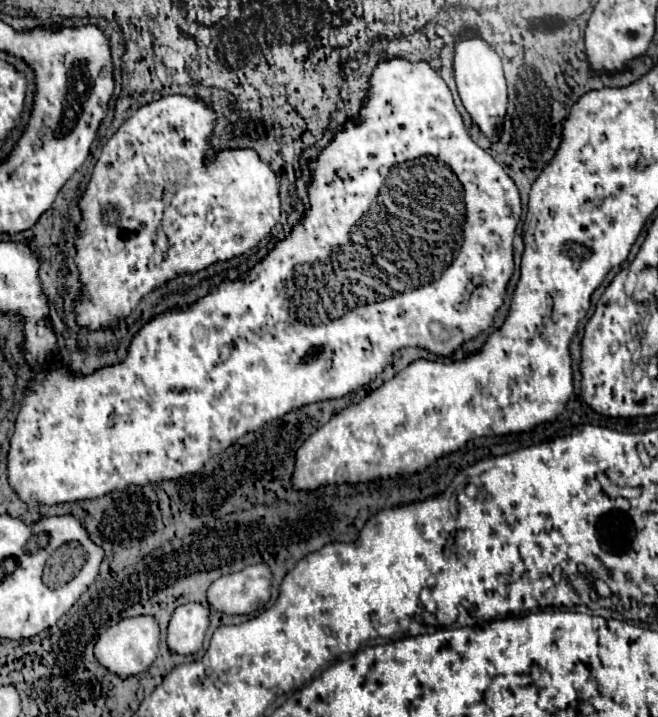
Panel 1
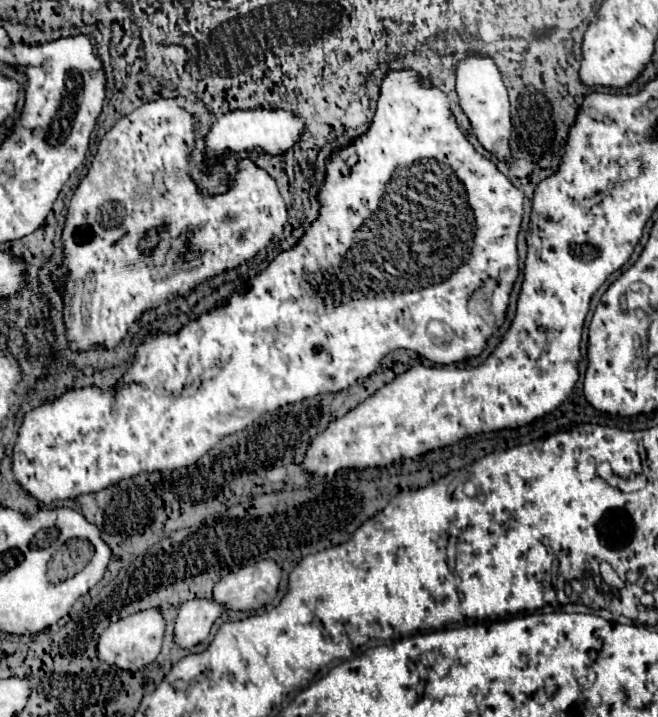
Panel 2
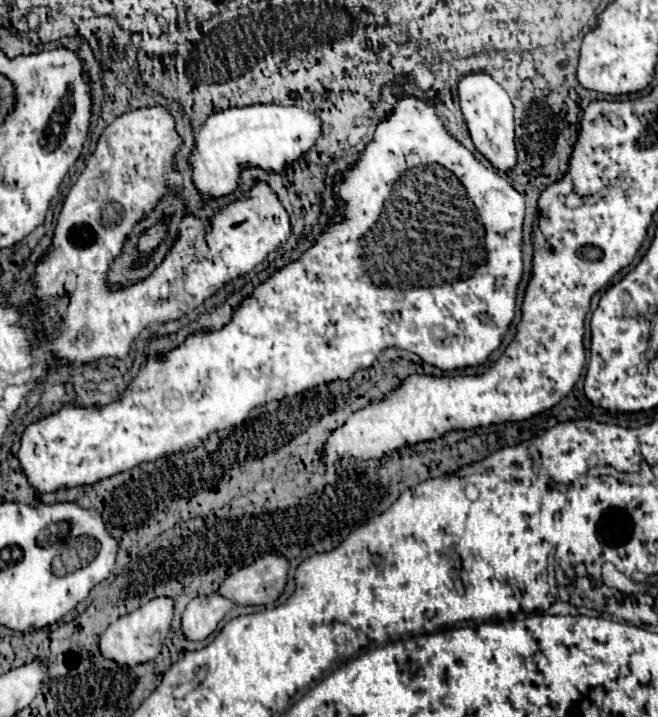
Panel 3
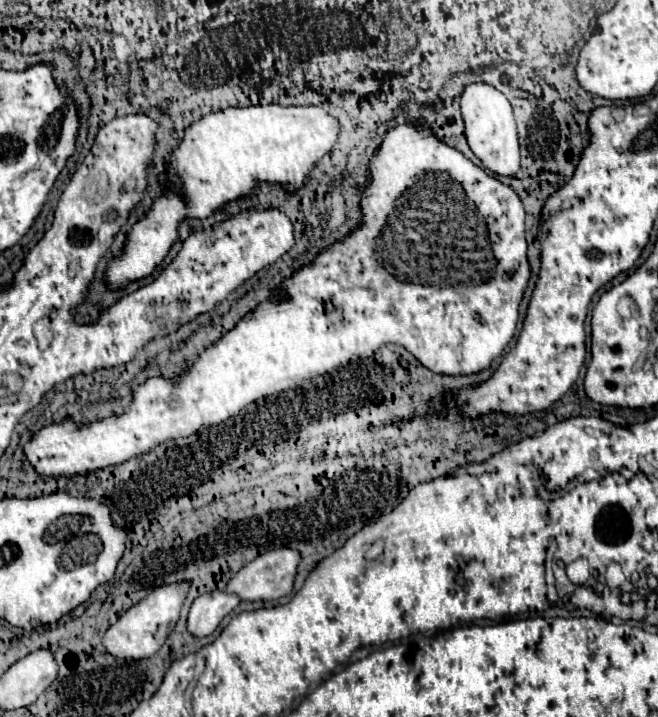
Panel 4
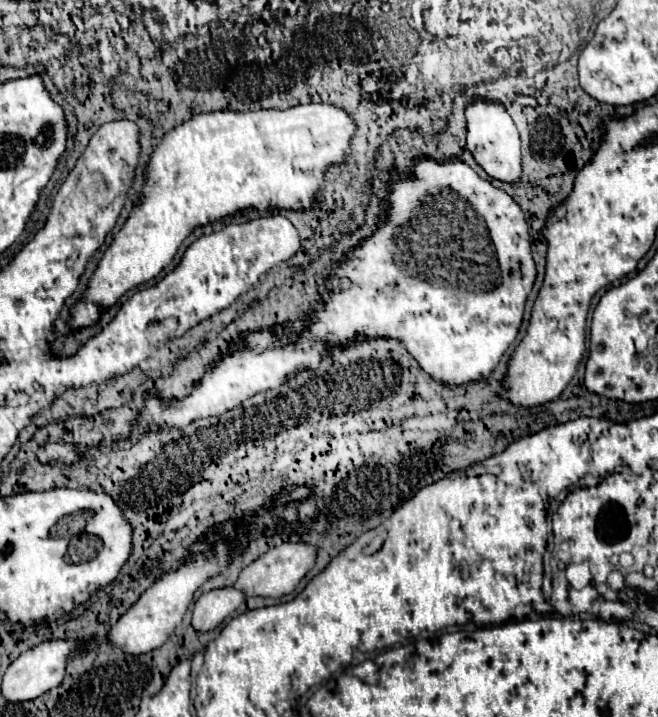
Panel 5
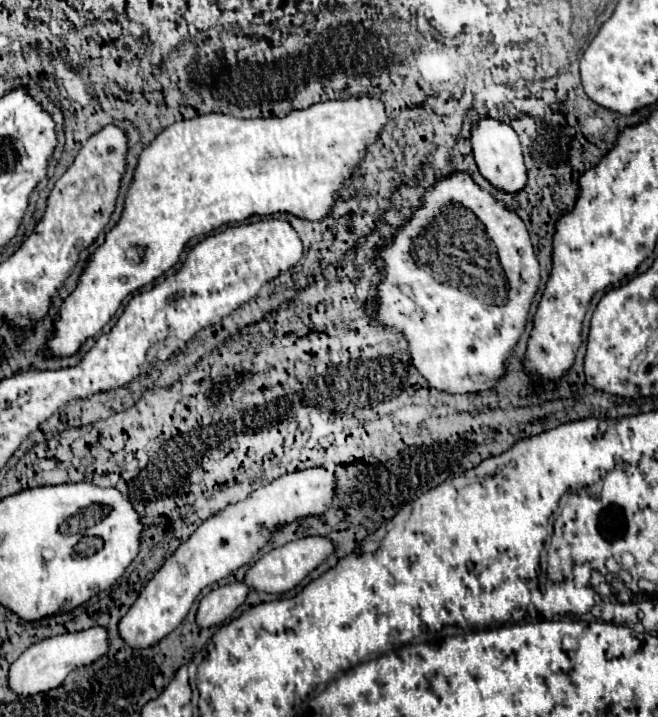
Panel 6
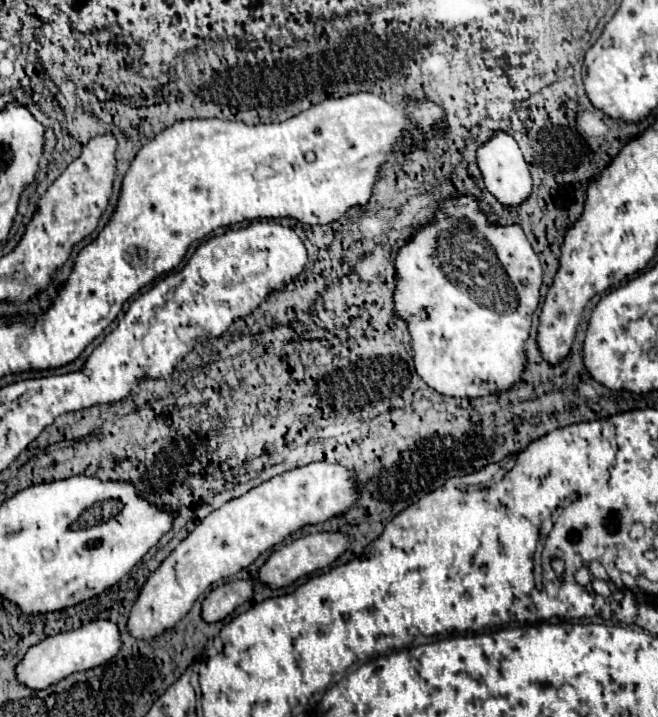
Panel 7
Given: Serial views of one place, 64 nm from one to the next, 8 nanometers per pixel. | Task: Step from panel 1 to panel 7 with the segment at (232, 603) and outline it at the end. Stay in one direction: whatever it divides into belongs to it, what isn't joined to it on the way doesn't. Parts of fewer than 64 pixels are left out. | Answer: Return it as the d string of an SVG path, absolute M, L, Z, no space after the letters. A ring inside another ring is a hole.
M320 532L320 534L308 534L302 536L278 550L274 550L268 560L258 568L258 576L256 580L260 584L266 584L268 588L286 588L292 582L296 582L302 576L312 574L314 570L326 568L328 564L332 564L342 552L346 552L348 548L348 536L342 536L340 532Z

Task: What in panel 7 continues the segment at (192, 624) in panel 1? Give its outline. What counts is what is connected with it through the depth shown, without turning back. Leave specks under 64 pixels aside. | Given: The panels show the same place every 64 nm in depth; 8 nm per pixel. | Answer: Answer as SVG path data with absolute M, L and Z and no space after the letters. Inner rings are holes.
M234 580L220 584L204 598L202 620L208 624L220 622L250 598L252 598L252 580Z

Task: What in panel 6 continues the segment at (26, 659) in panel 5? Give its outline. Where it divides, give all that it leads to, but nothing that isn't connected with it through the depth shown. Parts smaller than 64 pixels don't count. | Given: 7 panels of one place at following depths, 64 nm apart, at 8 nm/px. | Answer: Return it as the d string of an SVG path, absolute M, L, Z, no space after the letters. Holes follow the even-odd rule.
M98 626L74 634L46 638L24 650L20 658L10 666L8 688L12 688L12 692L20 696L34 696L40 692L48 692L52 688L58 688L68 676L68 672L74 670L74 666L88 666L98 658L102 658L106 652L108 652L108 632Z

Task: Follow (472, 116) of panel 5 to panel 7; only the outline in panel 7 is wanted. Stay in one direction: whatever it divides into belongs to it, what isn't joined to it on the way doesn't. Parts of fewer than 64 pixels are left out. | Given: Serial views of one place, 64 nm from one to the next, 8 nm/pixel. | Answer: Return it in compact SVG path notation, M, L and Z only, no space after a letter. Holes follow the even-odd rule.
M492 132L492 136L478 146L476 162L486 182L486 188L506 206L518 206L532 192L532 178L526 160L518 148L518 142L508 132Z

